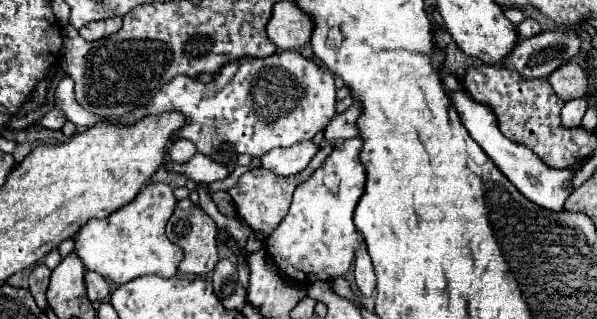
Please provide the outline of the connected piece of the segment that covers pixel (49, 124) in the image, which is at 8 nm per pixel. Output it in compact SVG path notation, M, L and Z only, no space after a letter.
M55 107L49 113L47 113L47 115L45 115L45 117L43 117L39 123L37 123L37 126L51 130L60 130L66 121L67 120L65 119L63 112Z

